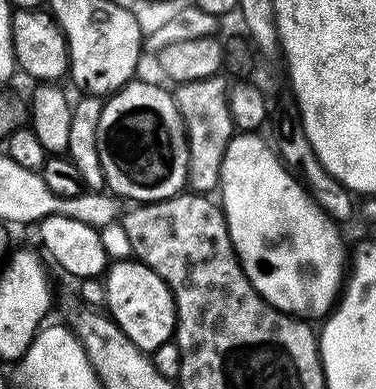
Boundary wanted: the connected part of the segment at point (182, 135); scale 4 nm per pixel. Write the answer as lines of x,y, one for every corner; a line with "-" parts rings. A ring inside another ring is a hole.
133,78
132,82
121,87
115,95
104,99
101,124
108,125
111,119
124,118
124,131
116,131
109,139
107,136
101,142
100,156
104,181
112,195
123,197
125,200
132,199
128,201
135,201
137,204
157,203
158,200
168,199
181,190
180,181
182,185
182,177
188,173
188,133
173,92
140,78

